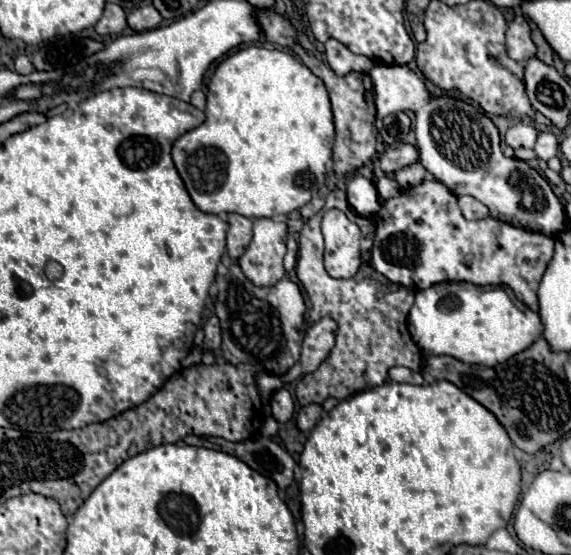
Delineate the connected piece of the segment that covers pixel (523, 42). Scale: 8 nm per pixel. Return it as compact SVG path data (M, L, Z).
M515 16L507 28L507 54L517 60L525 62L535 56L535 44L531 42L531 30L523 16Z

